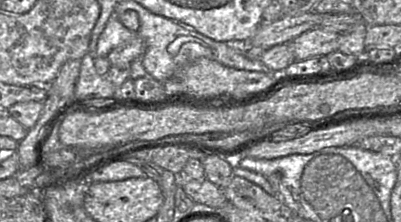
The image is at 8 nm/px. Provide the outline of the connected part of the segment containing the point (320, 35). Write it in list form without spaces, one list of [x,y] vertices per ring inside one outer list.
[[[311,29],[294,38],[291,42],[296,60],[327,56],[338,51],[340,34],[323,29]]]

